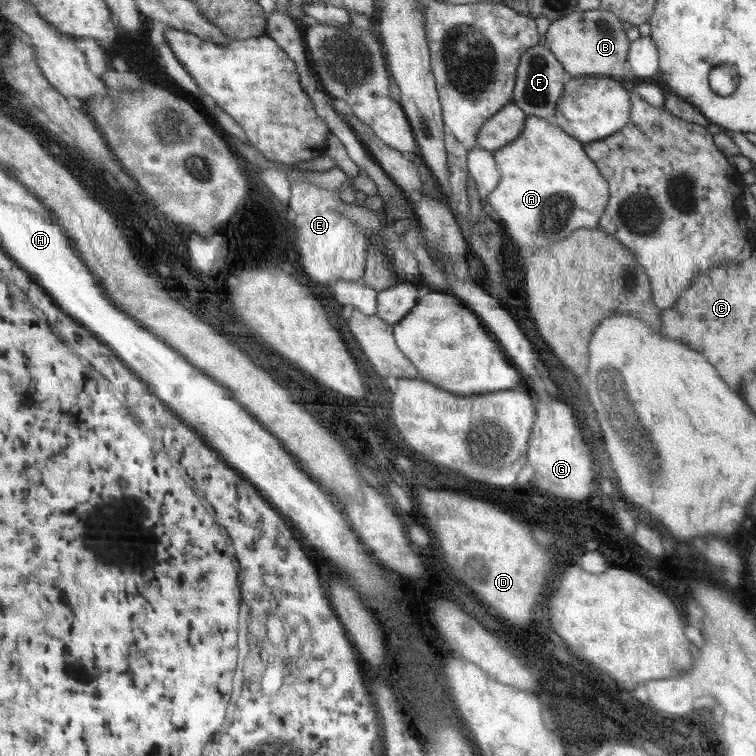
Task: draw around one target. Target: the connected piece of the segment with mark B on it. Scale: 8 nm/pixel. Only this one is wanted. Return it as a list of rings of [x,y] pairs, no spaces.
[[[602,8],[586,11],[577,9],[564,18],[551,21],[542,38],[542,44],[555,53],[573,77],[604,75],[614,80],[622,80],[626,74],[626,54],[631,44],[626,38],[619,17]]]

